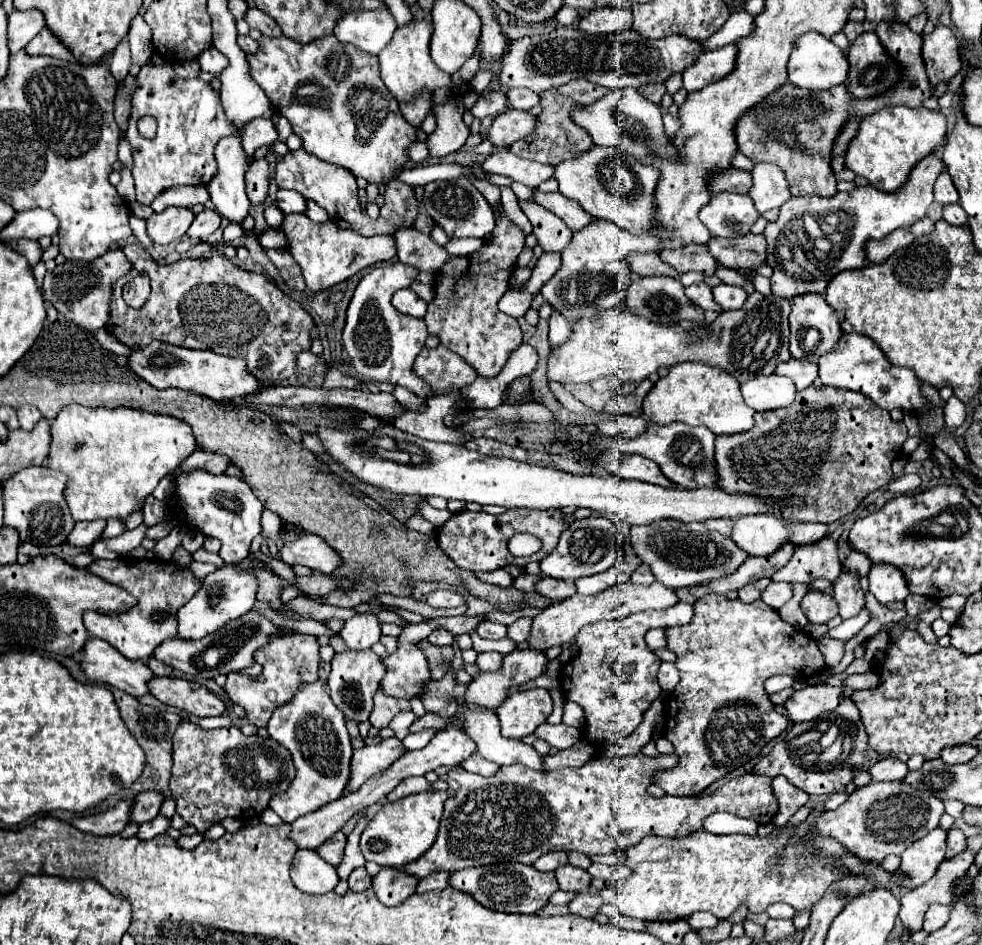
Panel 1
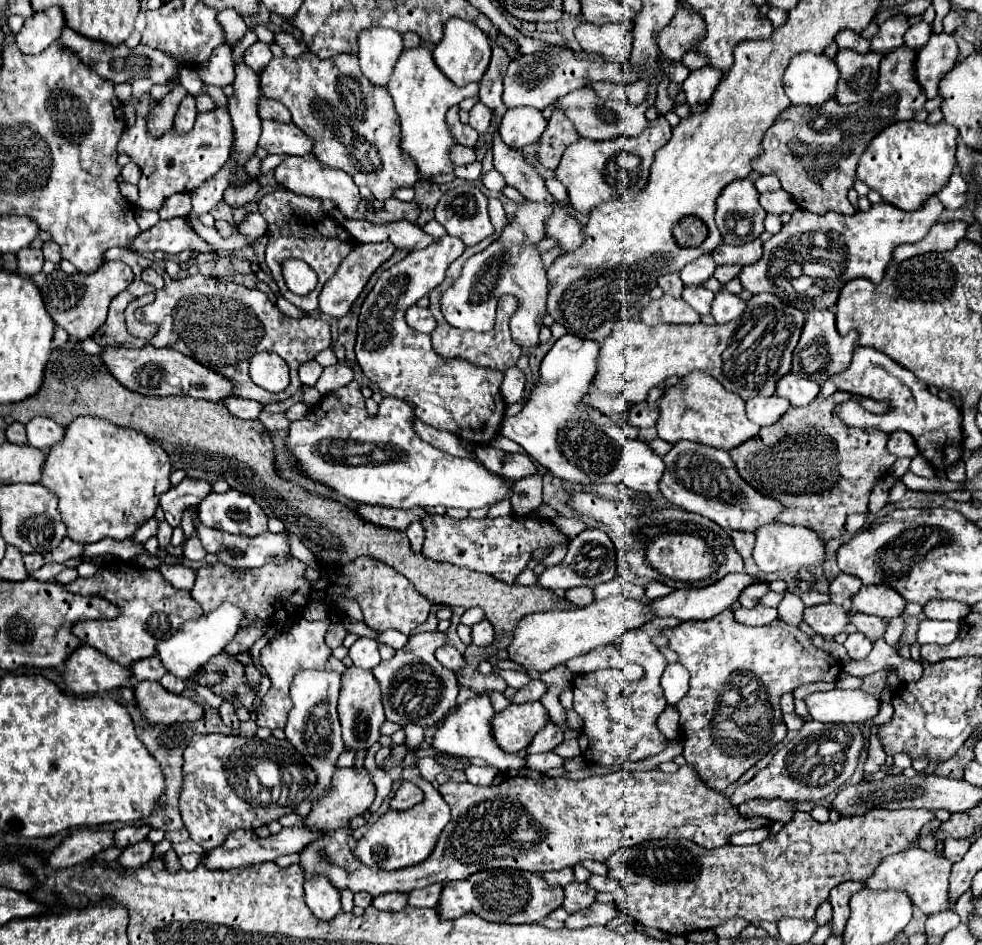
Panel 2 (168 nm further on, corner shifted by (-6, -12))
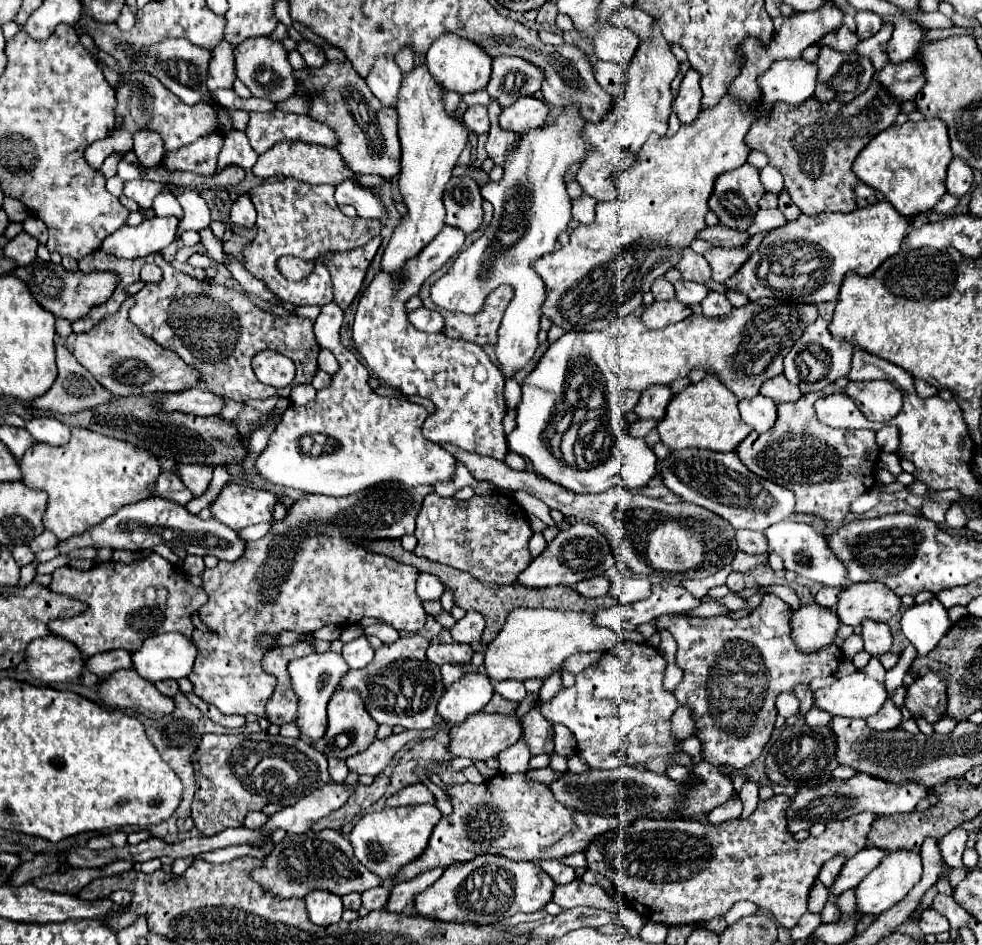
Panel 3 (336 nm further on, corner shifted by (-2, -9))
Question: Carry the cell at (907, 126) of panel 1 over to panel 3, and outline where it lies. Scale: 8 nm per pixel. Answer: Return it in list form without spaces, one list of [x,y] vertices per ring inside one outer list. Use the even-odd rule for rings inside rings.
[[[925,118],[921,122],[907,120],[901,126],[891,126],[883,130],[879,136],[863,148],[853,164],[855,176],[879,190],[903,216],[913,216],[919,212],[927,212],[935,202],[947,192],[945,188],[945,172],[951,162],[951,146],[949,134],[943,120]]]

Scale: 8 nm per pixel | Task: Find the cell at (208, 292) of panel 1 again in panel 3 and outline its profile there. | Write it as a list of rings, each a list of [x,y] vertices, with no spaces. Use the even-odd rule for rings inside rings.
[[[95,250],[93,254],[87,254],[79,262],[81,272],[91,270],[113,270],[121,276],[119,288],[113,292],[109,304],[101,304],[99,308],[93,308],[85,318],[73,322],[73,332],[87,332],[89,328],[101,324],[101,320],[109,314],[119,312],[121,304],[129,298],[125,292],[129,284],[139,282],[139,268],[145,262],[155,262],[163,270],[163,280],[157,284],[143,284],[143,288],[135,294],[135,306],[129,310],[129,320],[147,336],[151,336],[157,344],[163,348],[175,350],[187,364],[197,368],[201,372],[201,380],[205,386],[225,398],[231,398],[235,402],[247,402],[247,400],[265,400],[269,396],[283,396],[287,398],[291,388],[271,388],[261,386],[255,378],[249,360],[255,356],[255,352],[261,352],[265,348],[275,350],[287,358],[293,360],[297,374],[293,378],[295,384],[309,384],[311,376],[317,370],[317,354],[319,344],[315,340],[313,332],[313,320],[297,318],[293,314],[289,316],[277,316],[269,314],[263,308],[259,308],[247,292],[241,290],[229,290],[221,284],[209,284],[191,278],[189,274],[183,274],[175,270],[169,262],[161,258],[161,254],[151,254],[141,260],[121,260],[111,254],[105,254],[103,250]]]

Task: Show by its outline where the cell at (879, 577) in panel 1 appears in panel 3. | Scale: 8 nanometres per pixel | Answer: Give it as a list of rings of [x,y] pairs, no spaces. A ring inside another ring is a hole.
[[[879,582],[851,584],[839,594],[837,616],[843,624],[859,626],[863,618],[887,622],[901,608],[899,598]]]

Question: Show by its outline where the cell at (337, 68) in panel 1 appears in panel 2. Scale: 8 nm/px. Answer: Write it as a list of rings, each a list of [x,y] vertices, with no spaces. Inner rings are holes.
[[[307,53],[299,59],[291,57],[275,57],[261,73],[261,85],[263,85],[263,95],[269,99],[281,101],[293,115],[293,123],[299,125],[307,135],[315,139],[315,157],[333,167],[333,169],[343,169],[353,177],[353,181],[359,187],[369,187],[371,193],[381,201],[393,197],[393,191],[397,187],[411,187],[419,175],[417,175],[417,165],[415,161],[401,151],[401,129],[399,129],[399,115],[393,107],[393,99],[387,93],[387,89],[371,85],[367,77],[361,75],[357,69],[359,61],[353,55],[335,55],[331,59],[319,59],[313,53]]]

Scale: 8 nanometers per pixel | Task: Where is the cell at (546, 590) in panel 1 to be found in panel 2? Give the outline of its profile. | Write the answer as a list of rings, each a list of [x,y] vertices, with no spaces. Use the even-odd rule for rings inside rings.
[[[575,587],[575,589],[569,589],[569,591],[565,593],[565,597],[567,597],[573,605],[577,605],[577,607],[585,607],[585,605],[593,603],[593,599],[595,599],[591,587]]]

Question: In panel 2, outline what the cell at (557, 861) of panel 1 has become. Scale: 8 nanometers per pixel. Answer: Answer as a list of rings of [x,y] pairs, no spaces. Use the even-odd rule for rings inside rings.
[[[559,869],[559,871],[547,871],[547,873],[543,873],[543,879],[549,885],[565,887],[565,885],[569,885],[569,883],[575,881],[575,875],[573,875],[573,869]]]

